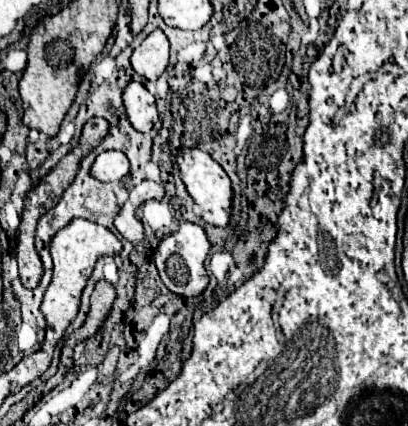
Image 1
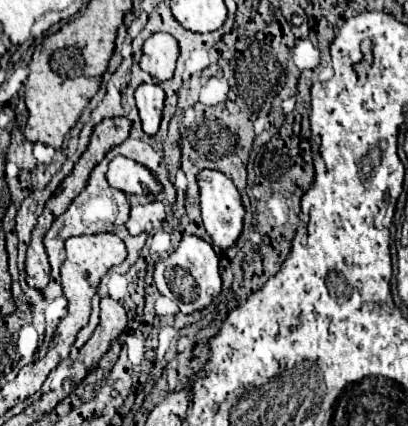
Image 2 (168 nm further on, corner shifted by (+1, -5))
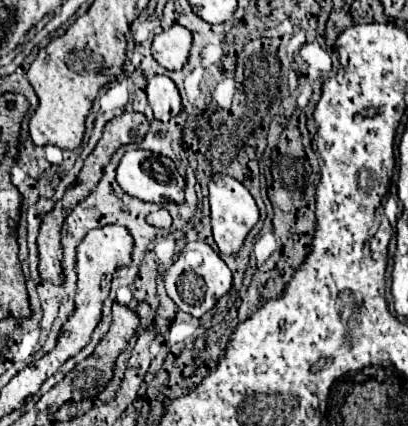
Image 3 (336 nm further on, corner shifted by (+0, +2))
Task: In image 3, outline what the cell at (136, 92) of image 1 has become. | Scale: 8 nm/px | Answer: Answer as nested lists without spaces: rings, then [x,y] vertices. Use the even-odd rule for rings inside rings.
[[[153,76],[149,80],[147,98],[155,118],[161,122],[169,122],[169,118],[181,110],[181,96],[177,92],[177,86],[167,76]]]

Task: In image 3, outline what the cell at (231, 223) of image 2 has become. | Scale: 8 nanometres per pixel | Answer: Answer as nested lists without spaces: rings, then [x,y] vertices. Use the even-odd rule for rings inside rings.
[[[213,174],[209,180],[209,202],[211,202],[211,226],[213,226],[213,238],[219,246],[219,252],[223,254],[237,254],[247,232],[257,224],[259,220],[259,208],[249,194],[249,190],[235,178],[227,174]]]

